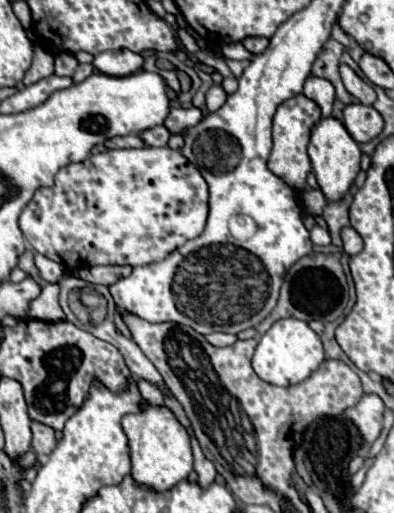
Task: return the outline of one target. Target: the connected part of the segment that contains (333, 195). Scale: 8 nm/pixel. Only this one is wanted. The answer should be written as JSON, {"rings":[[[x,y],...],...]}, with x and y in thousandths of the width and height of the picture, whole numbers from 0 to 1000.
{"rings":[[[827,228],[827,232],[812,232],[812,240],[792,251],[782,302],[792,314],[792,329],[802,337],[807,365],[822,376],[822,384],[838,396],[863,392],[898,361],[898,349],[914,333],[914,306],[919,306],[914,283],[888,267],[888,259],[868,244],[868,236],[848,232],[848,228]]]}

